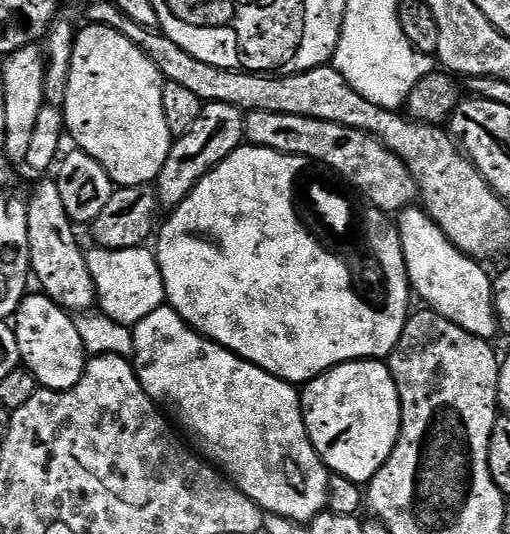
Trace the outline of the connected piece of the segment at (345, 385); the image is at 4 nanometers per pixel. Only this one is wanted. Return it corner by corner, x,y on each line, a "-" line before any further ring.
382,359
345,361
343,365
332,367
319,377
313,377
305,382
300,396
308,439
312,447
316,447
327,469
335,477
352,479
352,483
365,486
392,455
402,426
400,395
396,391
396,383
390,374
389,364

